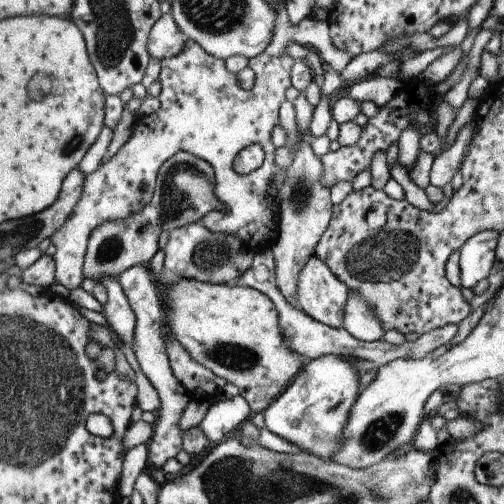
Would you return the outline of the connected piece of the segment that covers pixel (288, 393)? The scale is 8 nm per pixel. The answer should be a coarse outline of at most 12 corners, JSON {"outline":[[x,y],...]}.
{"outline":[[359,358],[307,360],[265,430],[329,462],[361,392]]}

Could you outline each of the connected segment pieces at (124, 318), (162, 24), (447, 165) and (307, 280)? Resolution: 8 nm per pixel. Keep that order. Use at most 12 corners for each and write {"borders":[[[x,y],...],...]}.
{"borders":[[[103,278],[101,314],[117,338],[131,346],[135,314],[117,278]],[[165,14],[149,30],[147,54],[177,56],[185,34]],[[475,120],[459,130],[457,142],[435,158],[431,186],[443,188],[461,166],[463,146]],[[317,256],[299,272],[297,308],[343,326],[349,288]]]}

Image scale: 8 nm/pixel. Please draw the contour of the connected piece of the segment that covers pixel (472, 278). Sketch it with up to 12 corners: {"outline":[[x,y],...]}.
{"outline":[[477,232],[459,250],[461,288],[493,274],[499,232]]}

